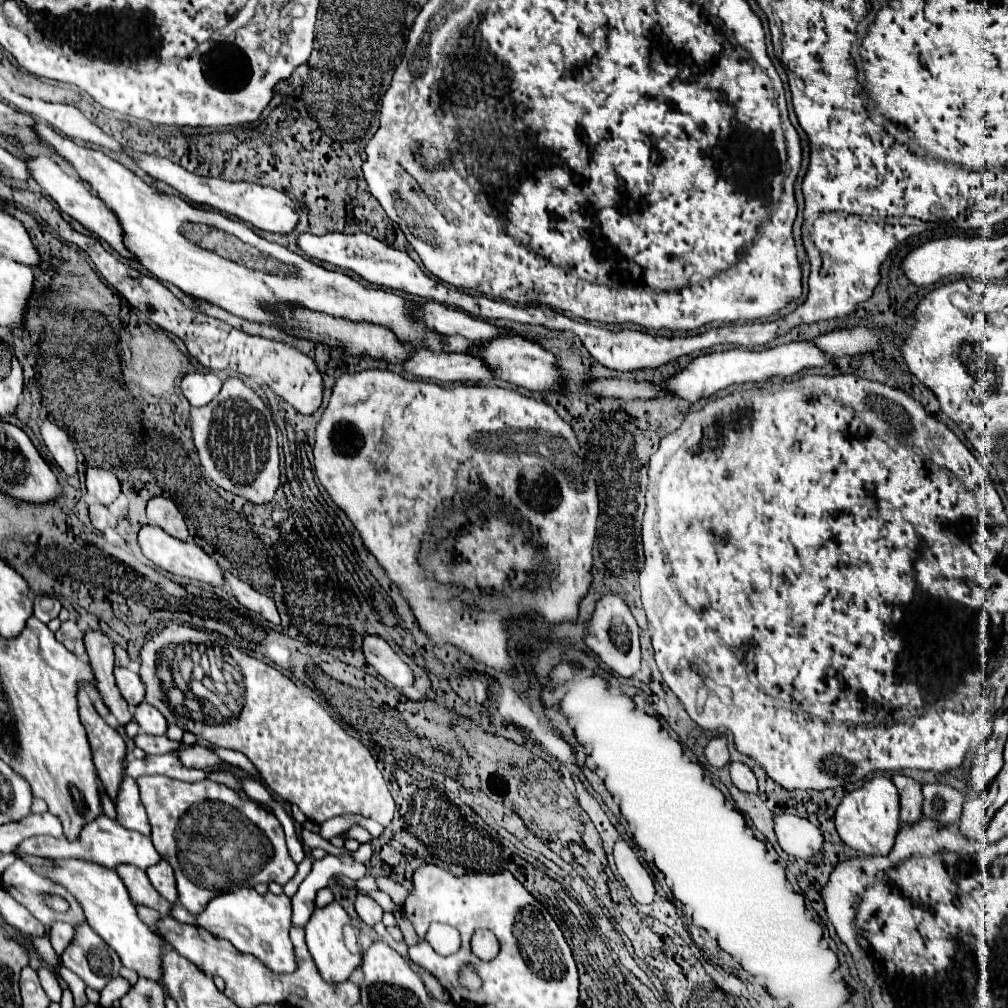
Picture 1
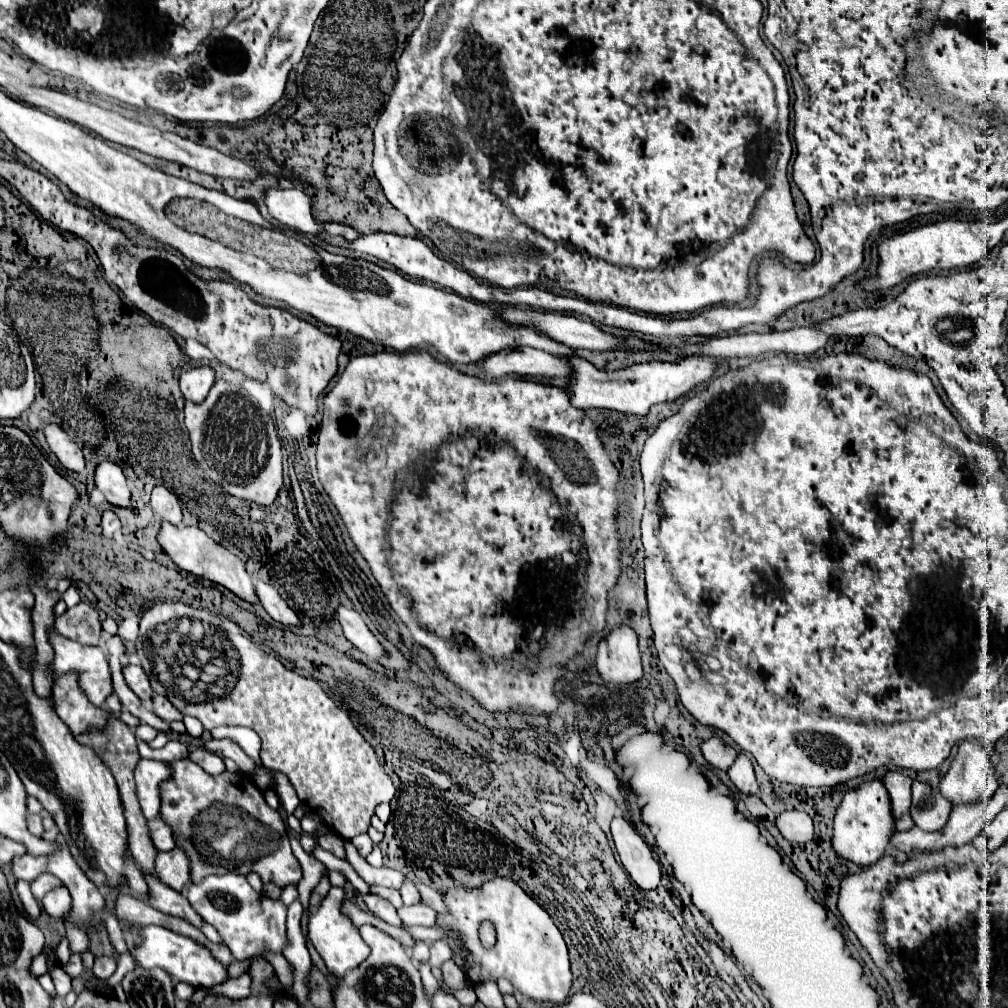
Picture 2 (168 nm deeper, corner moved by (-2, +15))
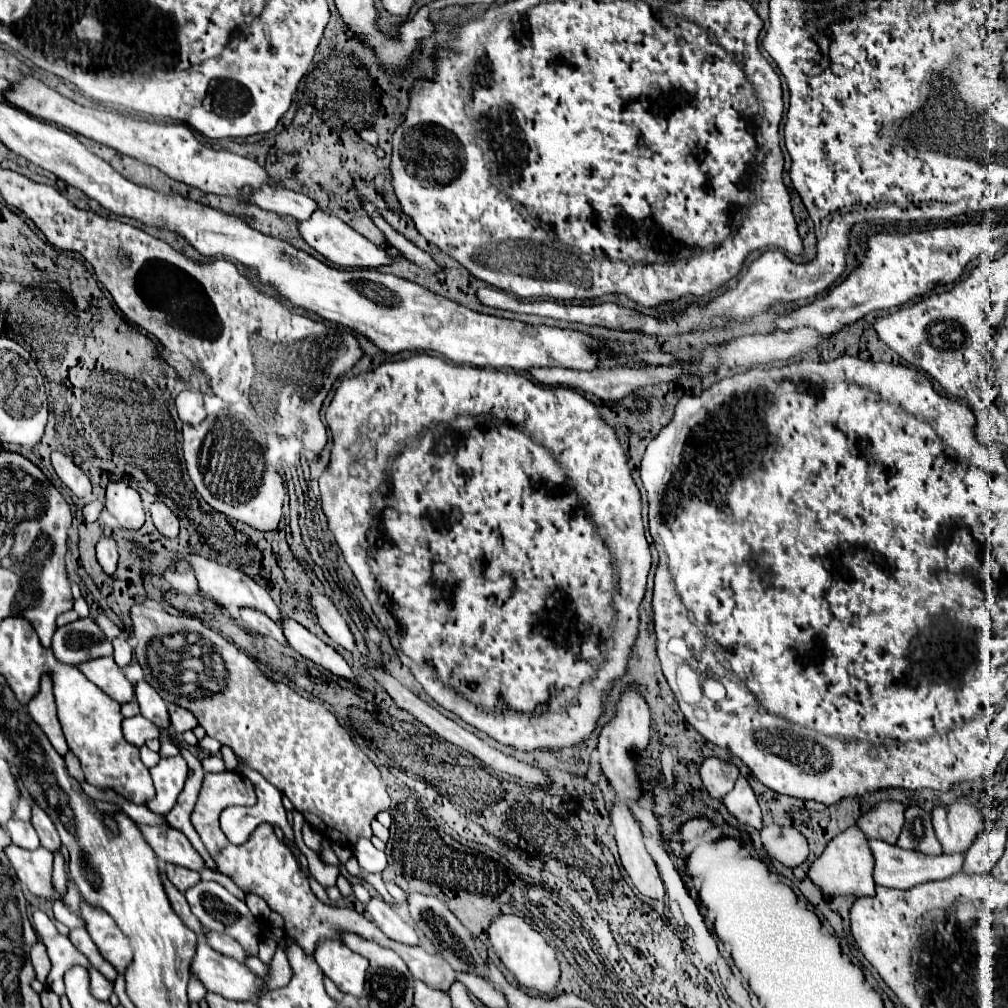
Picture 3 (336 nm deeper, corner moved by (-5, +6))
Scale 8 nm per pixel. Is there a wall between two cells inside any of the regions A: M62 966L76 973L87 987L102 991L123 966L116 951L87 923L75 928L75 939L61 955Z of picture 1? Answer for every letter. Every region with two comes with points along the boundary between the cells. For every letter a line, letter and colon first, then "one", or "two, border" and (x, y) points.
A: one

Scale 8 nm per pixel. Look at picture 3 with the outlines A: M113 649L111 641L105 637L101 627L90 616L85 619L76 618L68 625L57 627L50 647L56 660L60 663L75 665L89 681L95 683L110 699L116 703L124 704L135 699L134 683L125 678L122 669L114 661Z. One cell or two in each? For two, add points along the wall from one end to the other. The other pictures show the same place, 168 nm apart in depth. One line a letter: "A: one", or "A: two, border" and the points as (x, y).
A: two, border (112, 656), (98, 656), (83, 660), (75, 665)

